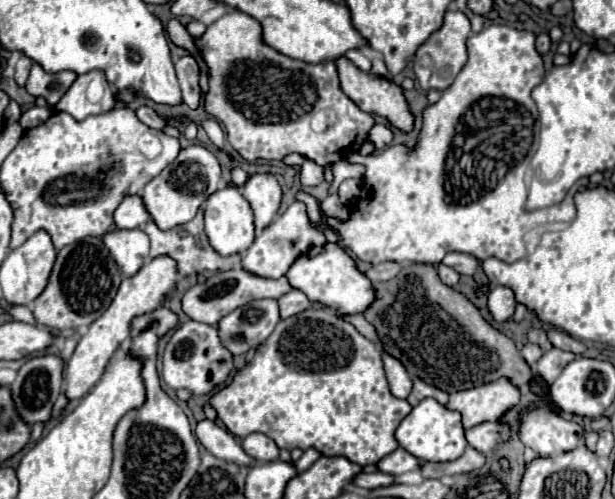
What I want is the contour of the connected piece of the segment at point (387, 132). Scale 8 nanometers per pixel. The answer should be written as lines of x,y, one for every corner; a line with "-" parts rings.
377,123
371,131
369,131
369,139
375,143
377,149
385,149
391,141
393,141
393,129
389,125
383,125
383,123

